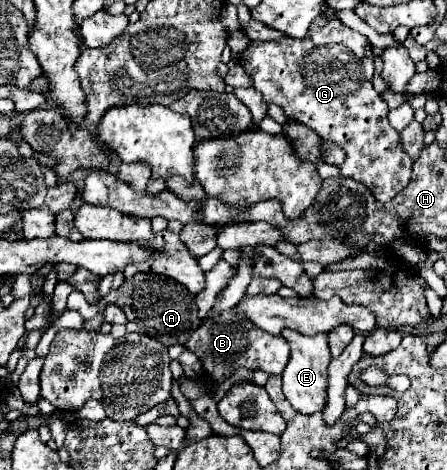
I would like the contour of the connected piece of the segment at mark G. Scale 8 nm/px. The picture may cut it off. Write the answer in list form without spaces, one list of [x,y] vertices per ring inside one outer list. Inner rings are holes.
[[[317,17],[311,27],[309,35],[301,39],[281,37],[277,41],[250,41],[247,49],[241,55],[240,64],[245,73],[253,79],[253,87],[263,93],[267,103],[275,103],[285,109],[285,113],[313,129],[321,139],[337,143],[345,151],[345,163],[341,165],[341,177],[357,179],[365,183],[373,197],[379,203],[387,203],[393,199],[401,189],[407,187],[411,179],[411,157],[403,151],[399,133],[387,121],[387,103],[381,95],[373,89],[373,47],[367,37],[349,29],[339,19]]]

